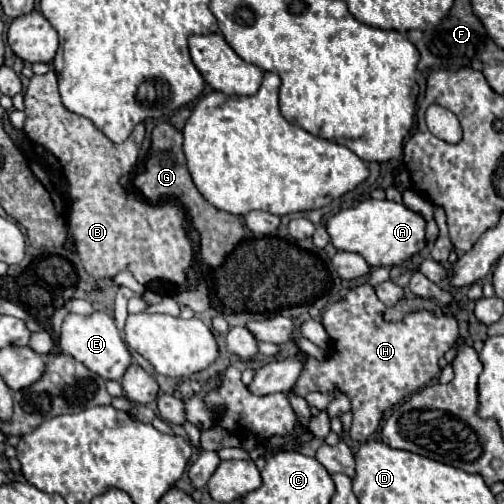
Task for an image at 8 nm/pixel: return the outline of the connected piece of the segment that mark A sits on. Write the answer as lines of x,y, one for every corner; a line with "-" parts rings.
366,199
358,207
344,209
336,213
328,225
328,235
332,245
338,251
352,251
362,255
370,267
394,267
404,261
408,261
412,255
420,253
428,241
426,241
426,219
408,209
404,203
396,201
376,201

